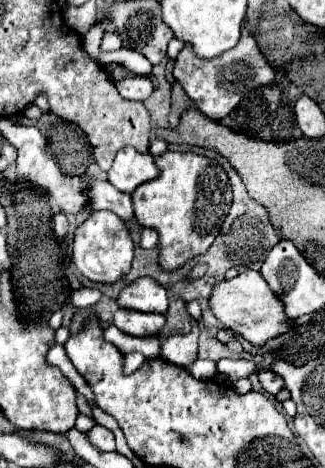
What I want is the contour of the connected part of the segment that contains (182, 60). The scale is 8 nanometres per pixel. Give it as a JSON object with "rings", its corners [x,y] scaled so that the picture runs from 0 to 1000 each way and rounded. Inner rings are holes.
{"rings":[[[760,47],[742,51],[735,90],[711,107],[686,111],[686,120],[668,120],[668,124],[649,124],[649,128],[625,128],[606,115],[594,115],[588,94],[569,94],[569,103],[551,111],[551,120],[538,128],[532,162],[563,184],[569,201],[588,209],[600,231],[612,239],[625,239],[631,248],[643,248],[649,256],[692,252],[748,214],[754,197],[785,192],[797,184],[846,179],[846,171],[852,171],[852,154],[815,128],[815,120],[797,107],[785,81],[766,68],[766,51]]]}

